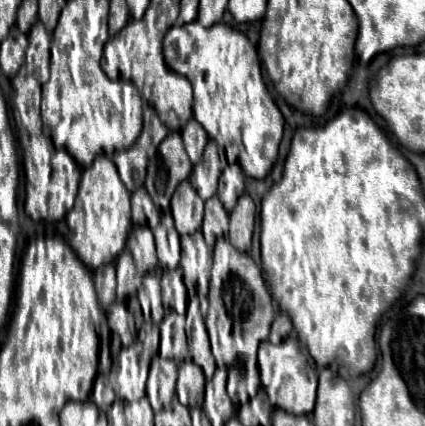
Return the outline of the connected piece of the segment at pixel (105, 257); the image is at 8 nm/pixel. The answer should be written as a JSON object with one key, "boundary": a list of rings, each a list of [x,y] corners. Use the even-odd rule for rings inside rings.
{"boundary":[[[103,153],[95,157],[87,171],[83,171],[75,204],[66,216],[66,223],[72,233],[70,246],[89,269],[99,269],[113,263],[123,251],[131,229],[129,191],[119,179],[115,163]]]}

